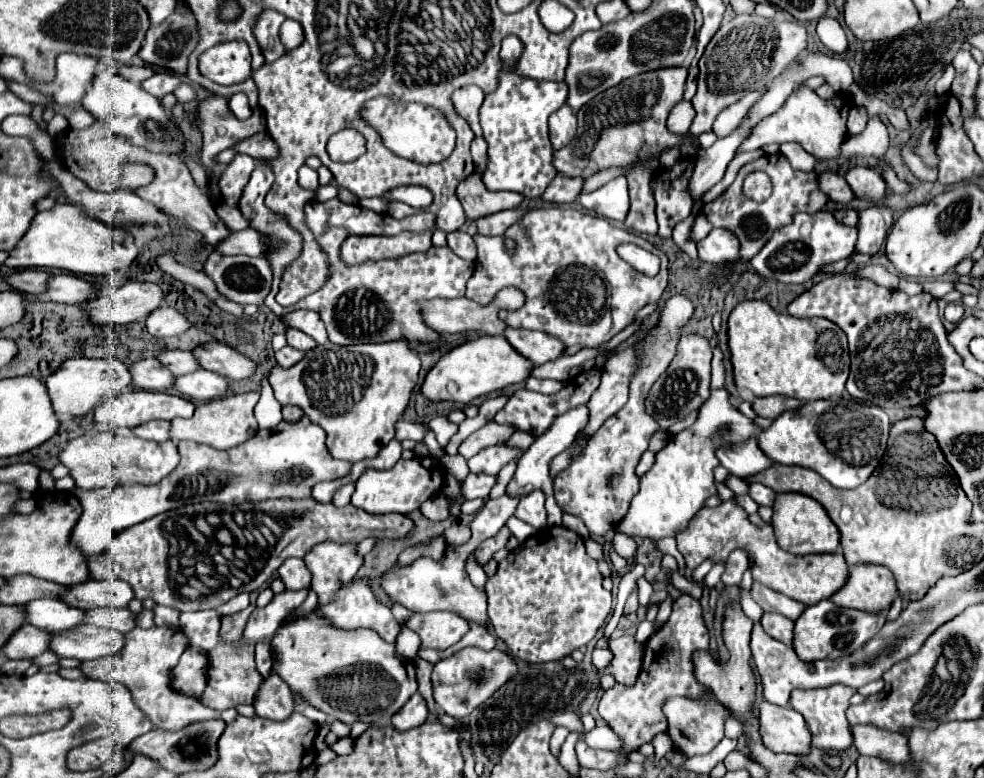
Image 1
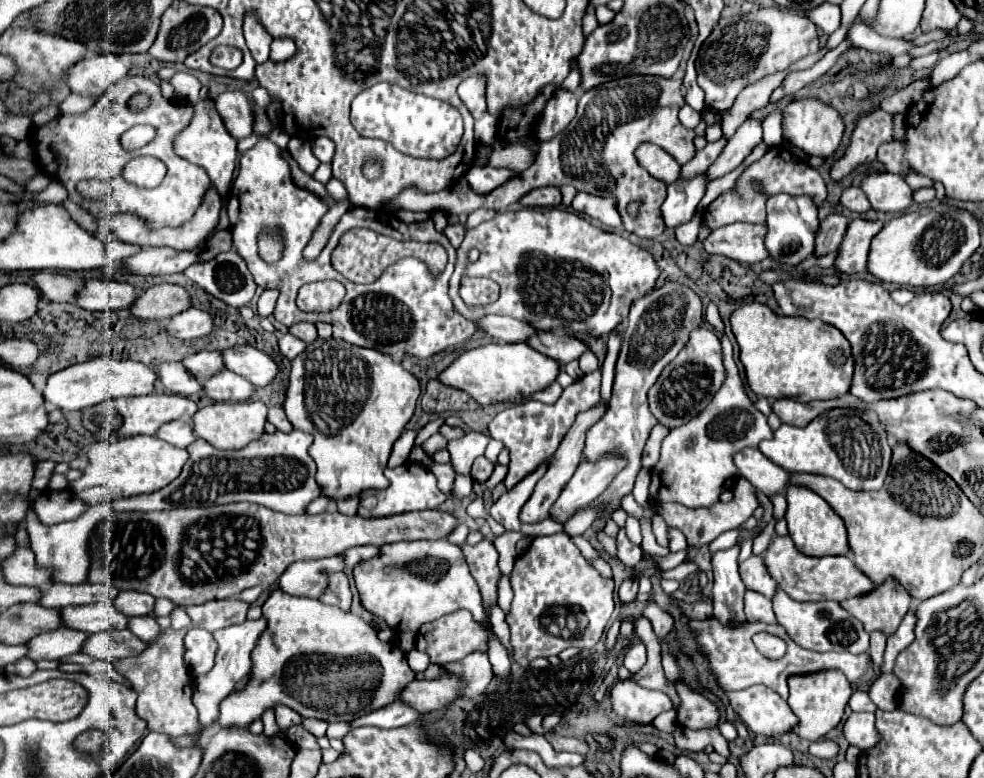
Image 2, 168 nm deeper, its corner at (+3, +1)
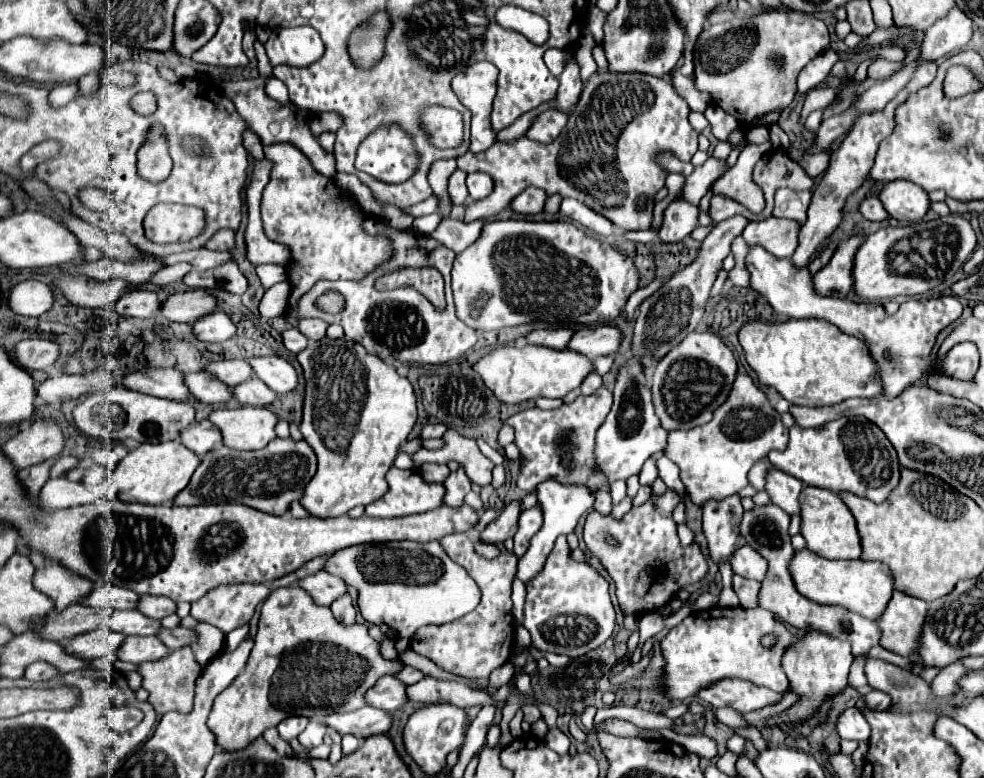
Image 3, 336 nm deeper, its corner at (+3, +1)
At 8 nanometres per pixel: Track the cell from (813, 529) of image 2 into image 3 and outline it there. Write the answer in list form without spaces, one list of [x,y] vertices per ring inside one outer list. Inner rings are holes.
[[[804,487],[800,493],[800,535],[806,539],[806,547],[824,559],[858,559],[860,557],[860,537],[856,531],[856,521],[842,499],[820,487]]]

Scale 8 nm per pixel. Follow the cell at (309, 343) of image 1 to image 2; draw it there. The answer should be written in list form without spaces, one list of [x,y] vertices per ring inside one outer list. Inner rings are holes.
[[[296,323],[296,325],[290,327],[290,333],[296,335],[298,339],[302,339],[304,343],[312,343],[318,337],[314,323]]]

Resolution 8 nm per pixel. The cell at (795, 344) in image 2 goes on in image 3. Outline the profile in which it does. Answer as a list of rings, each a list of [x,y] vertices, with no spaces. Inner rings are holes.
[[[752,319],[744,323],[738,331],[740,345],[746,353],[746,361],[764,387],[774,387],[792,405],[834,405],[850,397],[878,397],[880,385],[874,377],[874,361],[870,361],[864,341],[842,333],[838,327],[822,319],[788,319],[784,323],[768,323],[762,319]]]

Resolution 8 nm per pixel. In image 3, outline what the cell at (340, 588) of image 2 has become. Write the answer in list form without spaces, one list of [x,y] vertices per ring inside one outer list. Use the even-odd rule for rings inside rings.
[[[344,593],[342,597],[338,597],[338,599],[330,605],[330,609],[332,609],[332,613],[334,613],[334,617],[336,617],[338,621],[342,621],[342,623],[346,623],[346,625],[354,623],[356,611],[354,611],[354,607],[352,607],[352,599],[350,599],[348,593]]]

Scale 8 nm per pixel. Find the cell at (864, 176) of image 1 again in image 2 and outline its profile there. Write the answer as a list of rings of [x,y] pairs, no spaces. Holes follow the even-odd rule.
[[[874,173],[862,181],[862,191],[866,193],[872,209],[884,213],[898,213],[912,205],[914,189],[900,177],[892,173]]]

